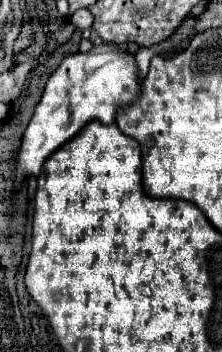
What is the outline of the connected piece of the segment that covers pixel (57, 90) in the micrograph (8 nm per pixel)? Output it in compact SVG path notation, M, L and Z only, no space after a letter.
M99 44L93 50L71 54L63 58L59 68L49 76L33 118L23 134L23 142L17 154L17 182L21 178L39 174L43 162L71 136L75 136L87 122L99 120L103 124L115 124L117 112L127 108L137 98L137 62L127 50L115 44Z

